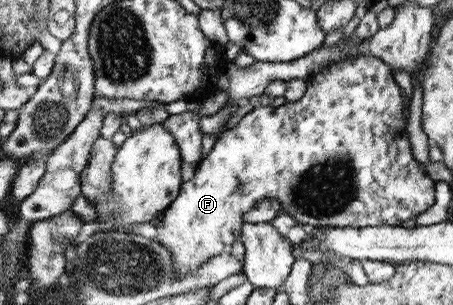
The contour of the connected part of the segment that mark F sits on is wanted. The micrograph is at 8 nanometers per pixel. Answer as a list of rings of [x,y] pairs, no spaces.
[[[356,54],[354,57],[348,56],[332,63],[306,81],[307,87],[300,100],[286,102],[278,107],[271,104],[254,107],[232,129],[220,132],[210,153],[196,164],[193,178],[183,182],[177,200],[162,213],[161,221],[157,226],[158,234],[154,241],[162,244],[162,247],[166,247],[172,253],[172,263],[180,279],[186,277],[188,273],[194,273],[196,269],[206,265],[210,259],[228,251],[229,247],[240,238],[243,217],[262,200],[276,199],[281,204],[282,210],[305,225],[356,229],[366,226],[401,225],[404,220],[414,219],[436,204],[437,181],[430,178],[429,174],[420,168],[420,162],[412,158],[412,148],[408,142],[406,126],[410,98],[403,96],[401,88],[396,84],[394,70],[389,63],[375,56]]]

